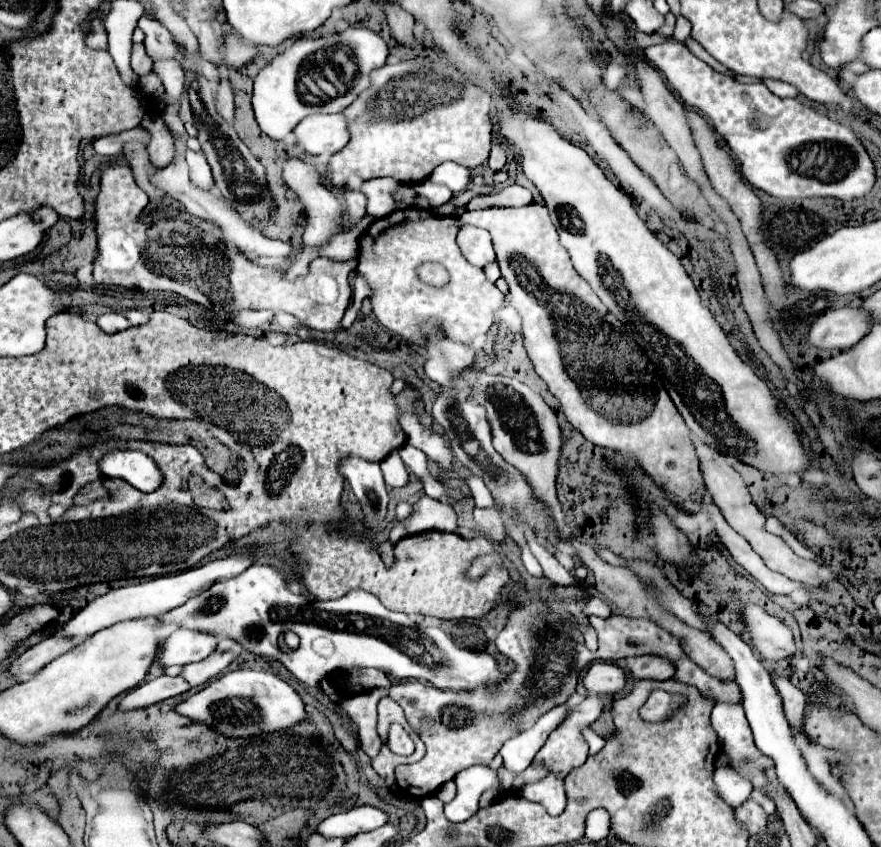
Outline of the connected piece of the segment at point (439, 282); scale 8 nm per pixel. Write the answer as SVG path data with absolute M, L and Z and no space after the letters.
M425 263L417 269L417 273L419 278L429 285L435 287L447 285L447 269L443 269L443 265L439 263Z

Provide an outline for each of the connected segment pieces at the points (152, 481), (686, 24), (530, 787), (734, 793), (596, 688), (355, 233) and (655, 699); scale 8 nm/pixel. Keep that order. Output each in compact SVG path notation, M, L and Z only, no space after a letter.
M111 451L99 467L105 477L119 477L141 491L155 491L161 483L161 473L155 461L139 451Z
M682 15L676 16L673 37L679 41L684 41L690 36L690 32L691 23Z
M547 775L541 781L535 783L527 783L521 789L521 795L527 797L529 801L535 803L543 803L545 809L551 815L559 815L565 809L565 791L563 791L563 779L559 781L553 775Z
M720 754L715 761L715 769L713 769L713 781L717 787L717 793L721 793L721 797L725 801L729 801L731 807L739 807L749 795L751 795L751 783L745 781L737 771L733 771L731 767L727 767L721 761Z
M593 663L583 677L583 687L591 695L613 695L625 687L625 673L611 663Z
M359 225L357 227L353 227L351 231L347 231L347 233L339 233L339 237L333 237L331 241L329 241L329 245L325 245L325 249L321 251L321 255L323 257L331 257L331 259L335 259L335 261L345 261L345 259L351 259L353 257L353 253L357 251L357 247L359 247L359 235L363 233L363 229L359 229Z
M661 689L653 691L649 695L649 701L641 707L640 717L645 721L663 721L679 701L681 699L677 695L669 695Z

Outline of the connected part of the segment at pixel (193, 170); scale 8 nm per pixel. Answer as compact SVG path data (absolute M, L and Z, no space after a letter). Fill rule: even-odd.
M189 151L187 153L187 165L189 165L189 179L191 179L191 183L197 189L201 189L201 191L211 191L215 183L213 183L211 169L209 169L209 163L207 163L205 155L203 153L195 153L195 151ZM207 185L209 185L209 189L207 189Z

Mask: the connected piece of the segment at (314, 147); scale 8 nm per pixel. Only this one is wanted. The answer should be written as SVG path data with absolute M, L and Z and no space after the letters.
M311 115L305 117L293 135L297 145L305 149L307 155L329 157L343 149L349 141L349 131L343 115Z

